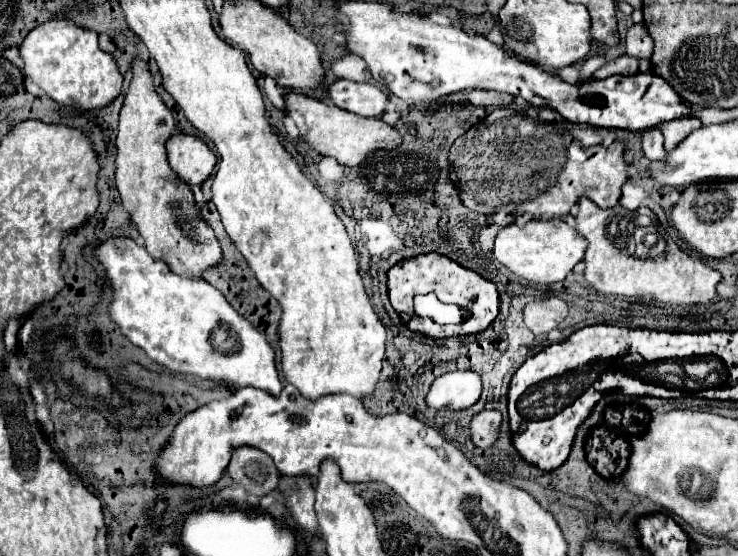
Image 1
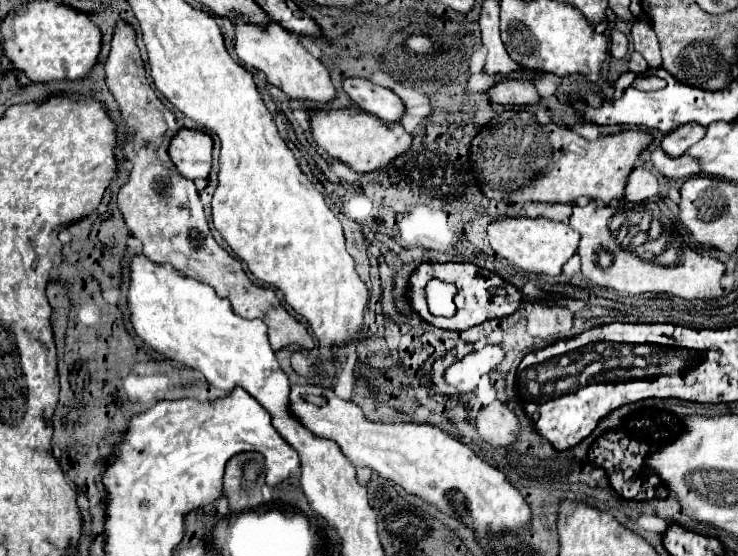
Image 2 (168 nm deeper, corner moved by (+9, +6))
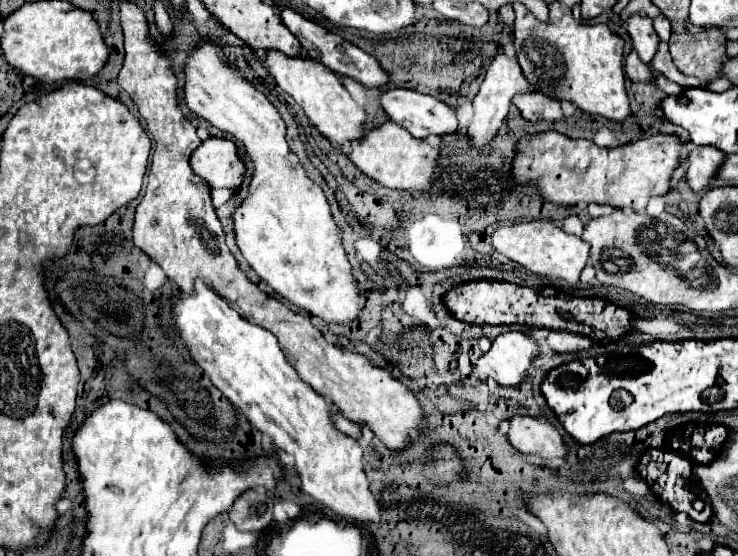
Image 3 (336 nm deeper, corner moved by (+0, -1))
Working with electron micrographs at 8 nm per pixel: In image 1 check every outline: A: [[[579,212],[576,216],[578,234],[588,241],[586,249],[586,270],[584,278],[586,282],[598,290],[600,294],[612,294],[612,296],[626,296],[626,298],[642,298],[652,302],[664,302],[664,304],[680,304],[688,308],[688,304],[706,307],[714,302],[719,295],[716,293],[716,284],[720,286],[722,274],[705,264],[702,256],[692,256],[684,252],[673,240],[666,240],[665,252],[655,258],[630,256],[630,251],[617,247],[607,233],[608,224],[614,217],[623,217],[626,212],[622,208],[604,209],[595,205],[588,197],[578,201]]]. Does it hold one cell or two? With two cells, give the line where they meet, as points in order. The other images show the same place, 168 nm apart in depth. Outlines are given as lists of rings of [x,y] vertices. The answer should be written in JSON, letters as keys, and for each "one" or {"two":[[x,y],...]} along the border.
{"A":"one"}

